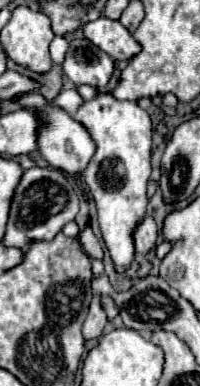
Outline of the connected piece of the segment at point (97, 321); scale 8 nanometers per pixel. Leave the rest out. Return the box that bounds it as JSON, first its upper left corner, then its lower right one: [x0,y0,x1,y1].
[82,294,108,340]

